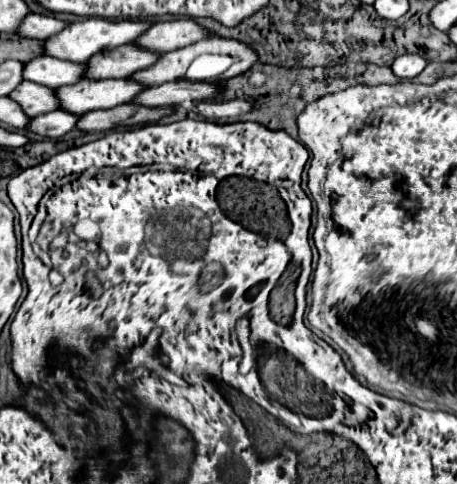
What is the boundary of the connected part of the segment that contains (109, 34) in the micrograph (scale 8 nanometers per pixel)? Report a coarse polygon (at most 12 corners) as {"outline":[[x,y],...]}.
{"outline":[[89,17],[47,39],[45,55],[87,61],[133,43],[151,21]]}

